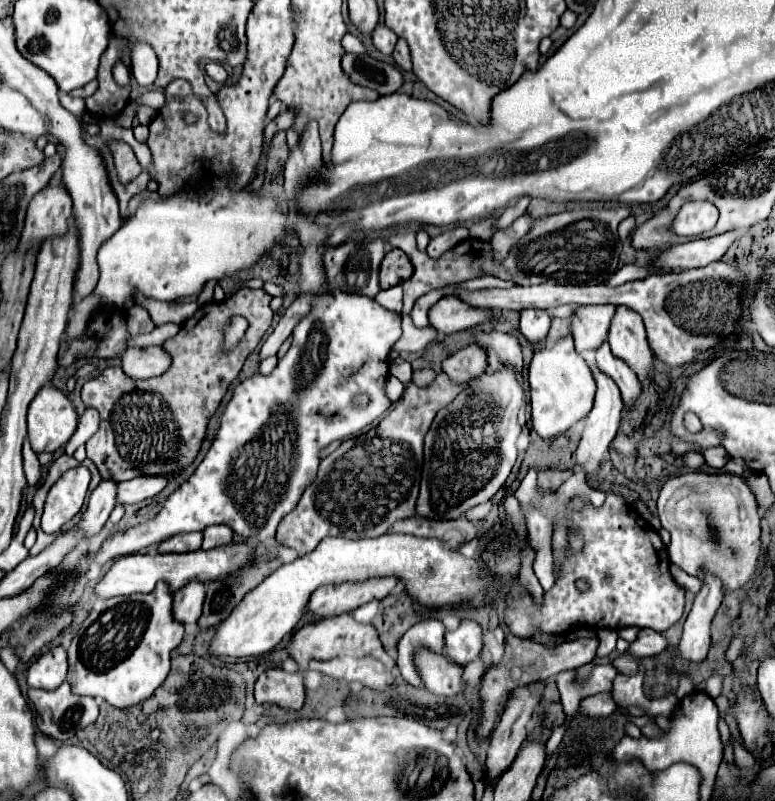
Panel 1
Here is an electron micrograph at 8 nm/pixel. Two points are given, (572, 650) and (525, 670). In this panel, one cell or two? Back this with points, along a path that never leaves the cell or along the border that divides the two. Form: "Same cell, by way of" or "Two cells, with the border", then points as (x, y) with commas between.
Same cell, by way of (545, 655)

